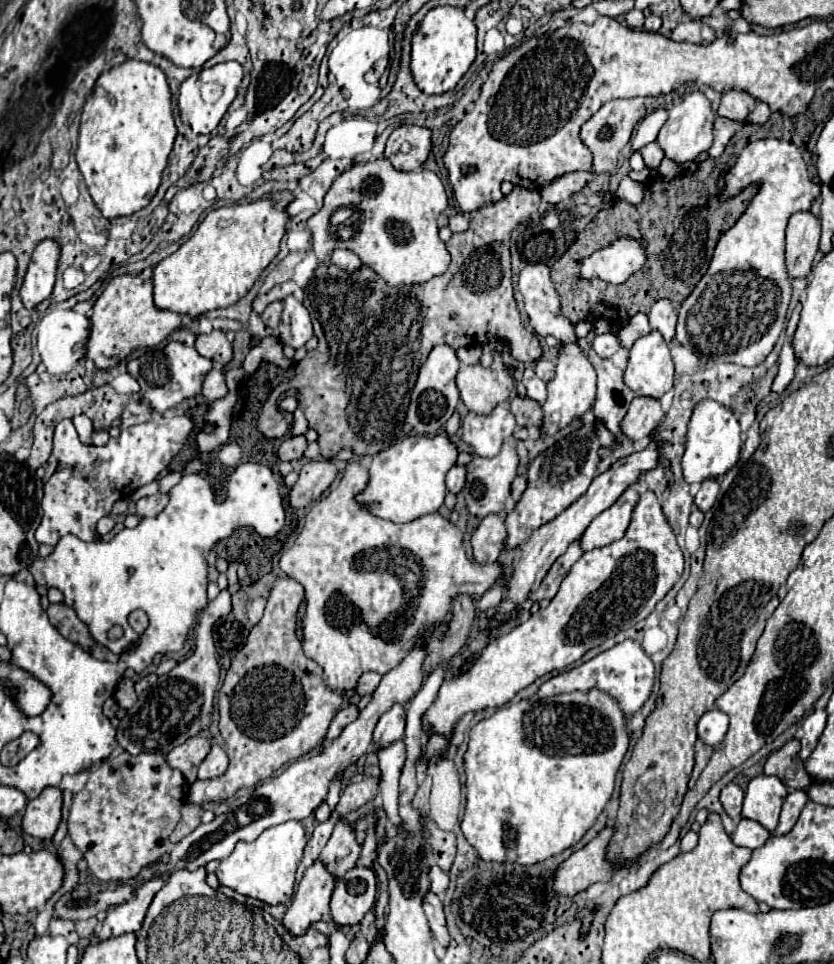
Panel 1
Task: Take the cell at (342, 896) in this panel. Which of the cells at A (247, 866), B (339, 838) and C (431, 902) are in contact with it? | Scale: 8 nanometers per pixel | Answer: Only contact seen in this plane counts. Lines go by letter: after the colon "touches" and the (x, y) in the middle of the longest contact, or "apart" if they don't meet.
A: apart
B: touches (346, 872)
C: apart

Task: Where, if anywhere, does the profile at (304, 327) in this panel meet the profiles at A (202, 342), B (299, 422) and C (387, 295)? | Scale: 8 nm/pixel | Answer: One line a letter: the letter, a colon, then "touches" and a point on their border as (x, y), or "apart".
A: apart
B: apart
C: touches (309, 315)

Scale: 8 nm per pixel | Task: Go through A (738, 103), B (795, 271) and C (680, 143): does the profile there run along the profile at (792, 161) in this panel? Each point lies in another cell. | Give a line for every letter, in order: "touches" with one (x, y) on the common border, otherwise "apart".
A: apart
B: touches (785, 240)
C: apart

